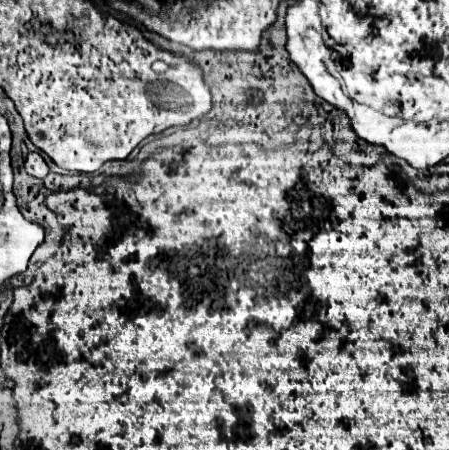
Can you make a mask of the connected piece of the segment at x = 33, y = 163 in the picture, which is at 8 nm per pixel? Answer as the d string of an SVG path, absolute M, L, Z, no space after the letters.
M28 153L24 167L26 167L26 171L28 171L32 177L38 177L38 179L42 179L42 177L48 175L48 165L46 165L46 161L42 159L40 153Z

